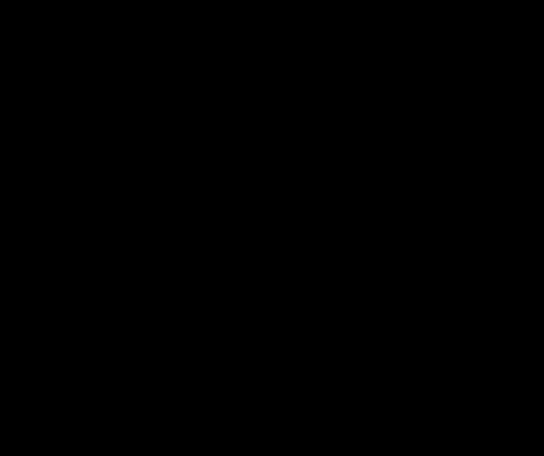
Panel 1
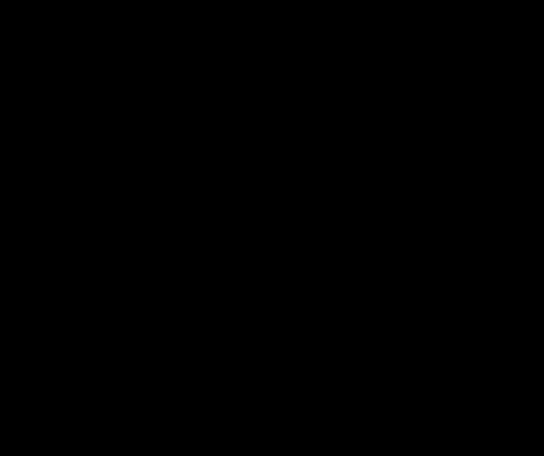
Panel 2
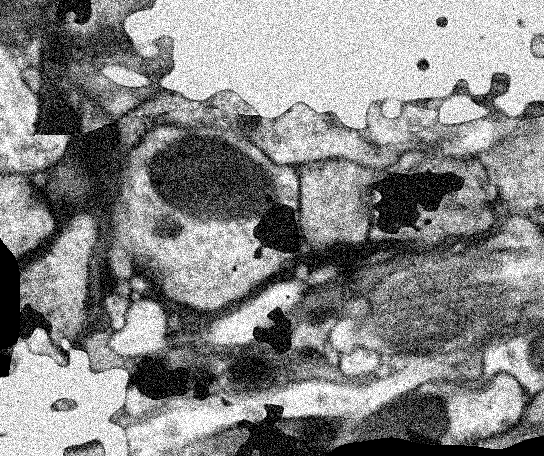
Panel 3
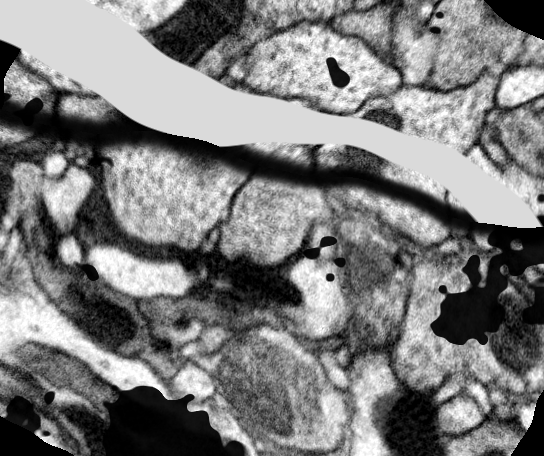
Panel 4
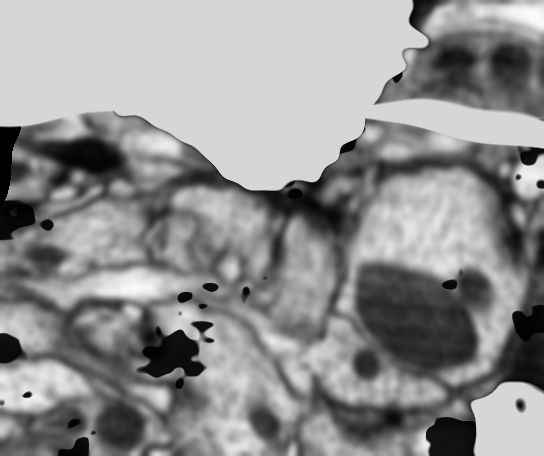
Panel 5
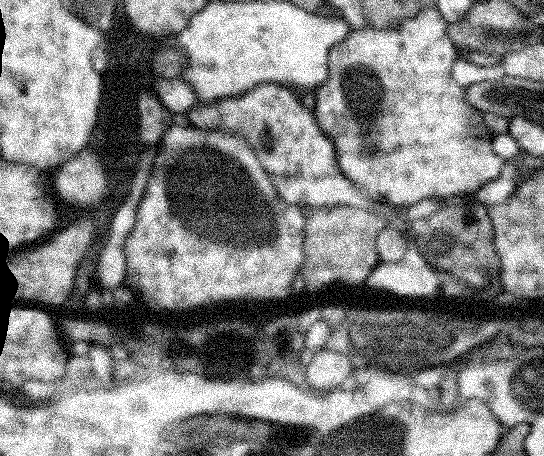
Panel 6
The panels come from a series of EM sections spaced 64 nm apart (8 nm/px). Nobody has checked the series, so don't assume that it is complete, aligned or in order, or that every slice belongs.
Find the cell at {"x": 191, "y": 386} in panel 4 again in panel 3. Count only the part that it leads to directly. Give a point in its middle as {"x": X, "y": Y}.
{"x": 358, "y": 363}

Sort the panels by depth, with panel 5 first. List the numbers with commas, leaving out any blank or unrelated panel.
5, 3, 6, 4

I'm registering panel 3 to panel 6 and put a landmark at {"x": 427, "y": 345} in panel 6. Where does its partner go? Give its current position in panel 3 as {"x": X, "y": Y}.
{"x": 448, "y": 330}

